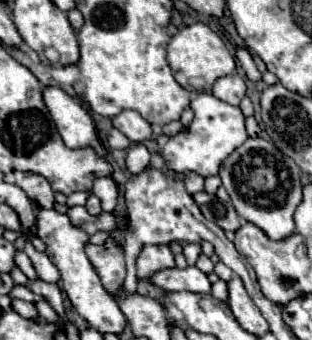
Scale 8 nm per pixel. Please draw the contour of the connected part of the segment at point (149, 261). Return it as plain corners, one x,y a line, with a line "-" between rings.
150,244
144,246
138,260
138,278
140,280
148,280
154,272
162,270
162,268
172,268
174,266
174,254
168,246
158,246
158,244

